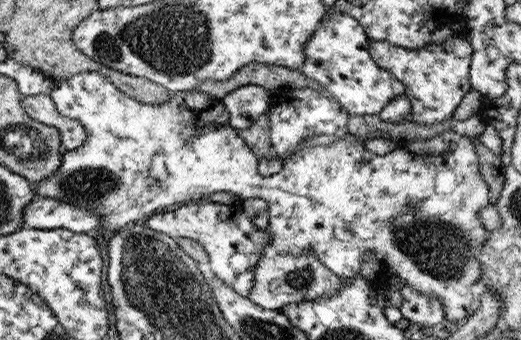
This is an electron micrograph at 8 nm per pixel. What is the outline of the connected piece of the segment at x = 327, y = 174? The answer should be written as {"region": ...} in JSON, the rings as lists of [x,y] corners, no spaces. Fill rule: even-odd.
{"region":[[[97,71],[83,72],[67,80],[58,81],[50,95],[55,109],[59,113],[62,113],[65,117],[76,119],[85,128],[86,138],[77,149],[62,152],[62,162],[54,174],[51,174],[44,180],[36,178],[31,186],[33,186],[34,191],[36,191],[39,197],[50,197],[51,199],[58,199],[63,203],[72,203],[78,207],[98,211],[98,215],[100,215],[99,230],[101,230],[102,234],[107,233],[107,231],[117,233],[125,228],[127,224],[138,223],[143,217],[150,217],[159,212],[160,209],[165,209],[165,207],[175,205],[175,203],[204,201],[211,193],[215,193],[216,191],[221,194],[224,192],[230,193],[233,195],[235,201],[238,202],[258,197],[268,203],[269,223],[266,231],[272,240],[272,243],[269,243],[271,245],[271,252],[302,254],[305,250],[313,250],[318,255],[318,258],[339,277],[355,277],[358,275],[365,255],[372,253],[377,257],[377,261],[380,261],[383,273],[388,275],[389,278],[396,275],[396,277],[400,277],[402,281],[406,281],[416,291],[436,295],[442,301],[445,318],[449,319],[449,321],[462,323],[469,317],[469,308],[473,305],[471,287],[477,281],[480,281],[482,277],[478,254],[482,251],[482,243],[485,243],[485,234],[487,234],[487,230],[483,227],[483,222],[480,218],[480,211],[490,204],[487,182],[481,175],[477,150],[474,146],[474,141],[469,136],[460,135],[454,131],[442,132],[430,139],[417,139],[403,144],[401,147],[395,149],[395,151],[387,153],[387,155],[377,155],[376,153],[367,151],[364,142],[360,143],[359,138],[353,135],[353,137],[347,137],[344,140],[337,140],[330,146],[305,146],[294,154],[292,153],[290,156],[284,158],[284,166],[279,173],[271,177],[263,177],[258,172],[259,160],[243,139],[237,136],[236,129],[229,125],[229,114],[221,98],[209,97],[209,95],[205,95],[199,91],[189,91],[168,93],[168,100],[170,102],[165,102],[165,104],[161,105],[157,105],[156,103],[139,103],[137,100],[128,97],[115,88],[105,76],[102,76]]]}

